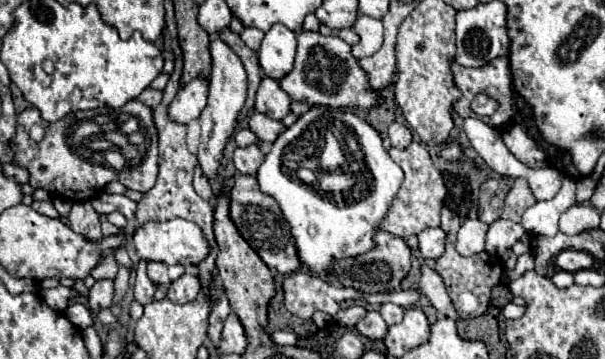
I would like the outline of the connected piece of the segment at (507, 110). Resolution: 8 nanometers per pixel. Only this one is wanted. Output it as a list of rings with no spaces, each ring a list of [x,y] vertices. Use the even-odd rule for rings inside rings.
[[[495,57],[493,61],[489,61],[489,63],[483,65],[483,67],[477,67],[477,69],[469,69],[469,67],[459,65],[457,61],[451,61],[451,71],[453,71],[453,81],[455,81],[455,85],[457,85],[459,91],[461,91],[461,99],[453,103],[453,109],[455,109],[461,117],[475,117],[475,113],[471,111],[469,105],[471,105],[471,101],[473,101],[475,95],[485,93],[485,95],[493,97],[493,99],[499,103],[499,107],[495,109],[493,115],[481,117],[481,119],[483,119],[487,125],[491,125],[491,127],[505,125],[505,121],[513,123],[513,113],[515,113],[515,111],[513,111],[513,89],[511,89],[511,73],[509,73],[509,59],[507,59],[507,57]]]

